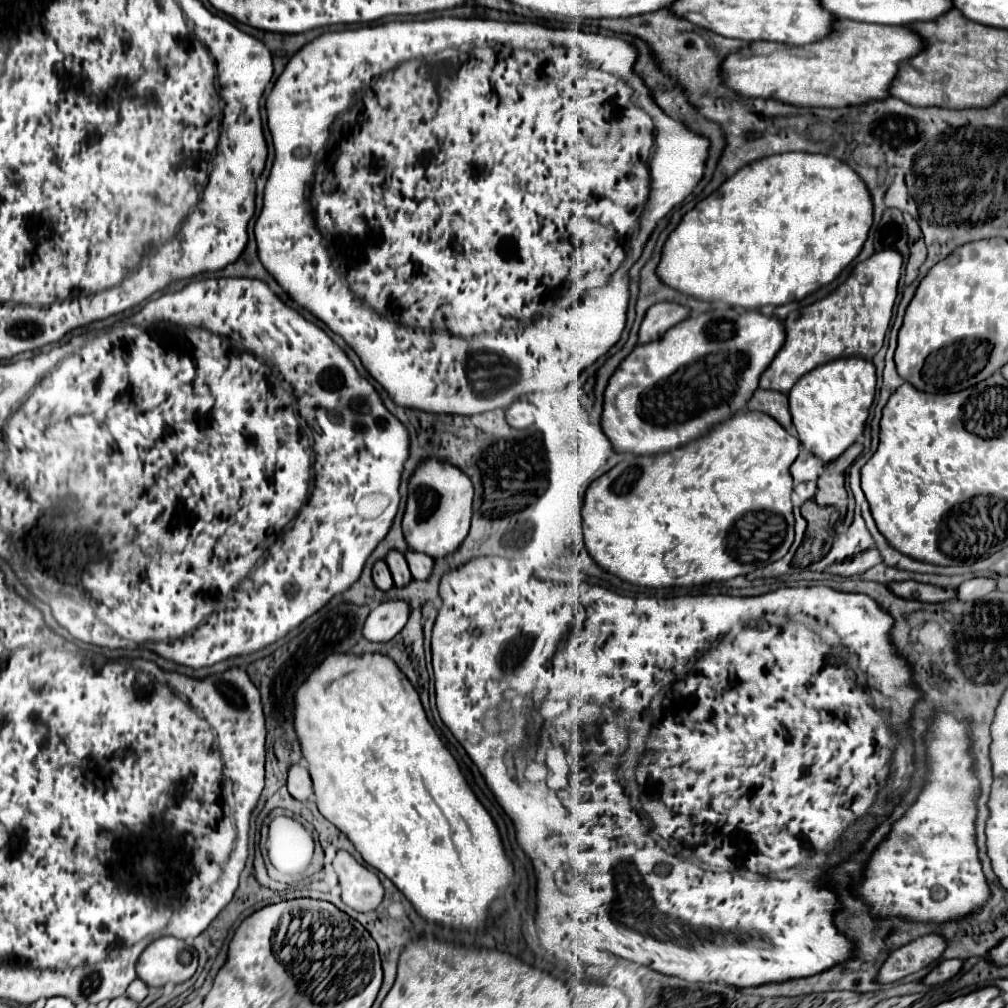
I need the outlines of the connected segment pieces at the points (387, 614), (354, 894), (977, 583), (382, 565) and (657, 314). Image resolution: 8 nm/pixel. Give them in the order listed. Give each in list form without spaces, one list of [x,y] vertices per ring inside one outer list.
[[[385,601],[371,609],[365,625],[363,637],[371,643],[391,641],[407,623],[409,607],[403,601]]]
[[[337,851],[333,859],[335,873],[339,875],[339,887],[343,903],[359,913],[375,911],[385,895],[379,877],[367,867],[359,865],[347,851]]]
[[[987,577],[969,579],[957,587],[957,599],[959,601],[977,601],[977,599],[983,599],[987,593],[991,593],[993,587],[995,587],[993,579],[987,579]]]
[[[385,561],[375,563],[373,581],[375,581],[377,589],[381,589],[381,591],[389,591],[393,587],[393,579],[391,579],[391,573],[389,573],[389,567],[387,567]]]
[[[655,303],[645,313],[645,319],[639,329],[637,345],[661,339],[661,335],[665,335],[667,329],[681,323],[687,315],[689,315],[689,311],[677,303]]]

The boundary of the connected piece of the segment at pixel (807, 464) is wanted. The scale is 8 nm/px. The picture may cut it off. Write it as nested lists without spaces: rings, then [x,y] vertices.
[[[801,451],[801,455],[797,457],[797,461],[791,467],[791,475],[793,475],[795,483],[815,481],[821,475],[821,463],[813,453]]]

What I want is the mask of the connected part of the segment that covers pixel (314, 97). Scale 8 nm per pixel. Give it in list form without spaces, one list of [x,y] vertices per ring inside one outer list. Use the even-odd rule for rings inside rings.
[[[445,17],[445,19],[429,19],[429,21],[409,21],[409,23],[401,23],[401,21],[395,21],[395,23],[385,23],[385,25],[375,25],[375,27],[361,27],[361,29],[347,29],[347,31],[337,31],[337,33],[325,33],[325,35],[321,35],[321,37],[317,37],[317,39],[315,39],[315,41],[311,41],[311,43],[307,43],[307,45],[305,45],[305,47],[303,47],[303,49],[301,49],[301,51],[297,51],[297,53],[295,53],[295,55],[293,55],[293,57],[291,57],[291,61],[289,61],[289,63],[287,63],[287,67],[285,67],[285,71],[283,71],[283,73],[281,73],[281,77],[279,77],[279,79],[277,79],[277,83],[275,83],[275,85],[273,85],[273,91],[271,91],[271,93],[269,93],[269,97],[267,97],[267,105],[265,105],[265,109],[267,109],[267,125],[269,125],[269,131],[271,131],[271,137],[273,137],[273,147],[275,147],[275,161],[273,161],[273,167],[271,167],[271,173],[269,173],[269,179],[267,179],[267,185],[265,185],[265,195],[263,195],[263,209],[261,209],[261,215],[259,215],[259,217],[257,217],[257,221],[255,221],[255,239],[257,239],[257,247],[259,247],[259,259],[261,259],[261,263],[263,263],[263,267],[265,267],[265,269],[267,269],[267,271],[269,271],[269,273],[271,273],[271,275],[273,275],[273,277],[275,277],[275,281],[277,281],[277,283],[279,283],[279,285],[281,285],[281,287],[283,287],[283,289],[285,289],[285,291],[287,291],[287,293],[289,293],[289,295],[291,295],[291,297],[293,297],[293,299],[295,299],[295,301],[297,301],[297,303],[299,303],[299,305],[303,305],[303,307],[305,307],[305,309],[309,309],[309,311],[311,311],[311,313],[313,313],[313,315],[315,315],[315,317],[319,317],[319,319],[321,319],[321,321],[323,321],[323,323],[327,323],[327,327],[329,327],[329,329],[331,329],[331,331],[333,331],[333,333],[339,333],[339,335],[341,335],[341,337],[343,337],[343,339],[345,339],[345,341],[347,341],[347,345],[351,345],[351,347],[353,347],[353,349],[355,349],[355,351],[357,351],[357,355],[359,355],[359,357],[361,357],[361,361],[363,361],[363,365],[365,365],[365,369],[367,369],[367,371],[369,371],[369,373],[371,373],[371,375],[373,375],[373,377],[375,377],[375,379],[377,379],[377,381],[379,381],[379,383],[381,383],[381,385],[383,385],[383,389],[385,389],[385,391],[387,391],[387,393],[389,393],[389,397],[391,397],[391,399],[393,399],[393,401],[395,401],[395,403],[397,403],[397,405],[403,405],[403,407],[405,407],[405,403],[409,403],[409,407],[415,407],[415,409],[421,409],[421,411],[431,411],[431,413],[459,413],[459,415],[475,415],[475,413],[483,413],[483,411],[493,411],[493,409],[505,409],[505,407],[509,407],[509,405],[511,405],[511,403],[513,403],[513,401],[515,401],[515,399],[517,399],[517,397],[519,397],[519,395],[525,395],[525,393],[533,393],[533,391],[553,391],[553,389],[559,389],[559,387],[565,387],[565,385],[567,385],[567,383],[571,383],[571,381],[573,381],[573,379],[575,379],[575,377],[579,377],[579,373],[581,373],[581,371],[583,371],[583,369],[585,369],[585,367],[589,367],[589,365],[593,365],[593,363],[595,363],[595,361],[597,361],[597,359],[599,359],[599,357],[601,357],[601,355],[605,355],[605,353],[607,353],[607,351],[609,351],[609,349],[611,349],[611,347],[613,347],[613,345],[615,345],[615,343],[617,343],[617,341],[619,341],[619,337],[621,337],[621,331],[623,331],[623,327],[625,327],[625,324],[626,324],[626,319],[627,319],[627,297],[629,297],[629,278],[628,278],[628,276],[627,276],[627,272],[628,272],[628,271],[629,271],[629,270],[630,270],[630,268],[631,268],[631,267],[632,267],[632,266],[633,266],[633,265],[634,265],[634,263],[635,263],[635,262],[636,262],[636,261],[637,261],[637,260],[638,260],[638,259],[639,259],[639,258],[640,258],[640,256],[641,256],[641,253],[642,253],[642,251],[643,251],[643,248],[644,248],[644,246],[645,246],[645,244],[646,244],[646,242],[647,242],[647,241],[648,241],[648,239],[649,239],[649,237],[650,237],[650,235],[651,235],[651,234],[652,234],[652,232],[653,232],[653,230],[654,230],[654,229],[655,229],[655,227],[656,227],[656,225],[657,225],[657,223],[658,223],[658,222],[657,222],[657,221],[659,221],[659,220],[661,220],[661,219],[662,219],[662,218],[663,218],[663,217],[665,217],[665,216],[666,216],[666,215],[667,215],[667,213],[669,213],[669,211],[671,211],[671,209],[673,209],[673,207],[675,207],[675,205],[677,205],[677,203],[681,203],[681,201],[683,201],[683,199],[685,199],[685,197],[687,197],[687,195],[689,195],[689,193],[691,193],[691,191],[693,191],[693,187],[695,187],[695,185],[697,185],[697,181],[699,181],[699,179],[701,179],[701,175],[703,175],[703,167],[705,167],[705,162],[706,162],[706,159],[707,159],[707,157],[708,157],[708,150],[709,150],[709,147],[710,147],[710,143],[709,143],[709,141],[708,141],[708,140],[707,140],[707,139],[705,139],[705,137],[703,137],[703,136],[701,136],[701,135],[699,135],[699,134],[697,134],[697,133],[695,133],[695,132],[694,132],[694,131],[691,131],[691,129],[689,129],[689,128],[688,128],[688,127],[686,127],[686,126],[685,126],[685,125],[684,125],[684,124],[682,124],[682,123],[677,123],[677,121],[673,121],[673,119],[669,119],[669,117],[665,117],[665,115],[663,115],[663,111],[661,111],[661,109],[659,109],[659,107],[657,107],[657,105],[653,105],[653,103],[651,103],[651,101],[649,101],[649,99],[647,99],[647,89],[645,89],[645,87],[643,87],[643,83],[641,83],[641,79],[639,79],[639,81],[629,81],[629,83],[623,83],[623,81],[621,81],[621,79],[619,79],[619,77],[635,77],[635,75],[633,75],[633,73],[631,73],[631,67],[633,67],[633,63],[635,63],[635,57],[637,57],[637,51],[635,51],[635,49],[633,49],[633,47],[631,47],[631,45],[629,45],[629,43],[627,43],[627,41],[621,41],[621,39],[615,39],[615,37],[603,37],[603,35],[601,35],[601,34],[599,34],[599,33],[583,33],[583,31],[579,31],[579,29],[563,29],[563,31],[553,31],[553,29],[547,29],[547,27],[541,27],[541,25],[533,25],[533,23],[499,23],[499,21],[487,21],[487,19],[457,19],[457,17]],[[445,45],[447,45],[447,49],[459,49],[459,57],[451,57],[451,55],[453,55],[453,53],[449,53],[449,59],[445,59],[445,63],[437,63],[437,65],[435,65],[435,67],[433,67],[433,69],[431,69],[431,71],[429,71],[429,81],[431,81],[431,85],[433,85],[433,87],[429,87],[429,85],[427,85],[427,87],[409,87],[409,97],[399,97],[399,99],[397,99],[397,103],[391,103],[391,105],[387,105],[387,107],[381,107],[381,103],[379,103],[379,97],[377,97],[377,93],[375,93],[375,91],[373,91],[373,89],[371,89],[371,87],[365,87],[365,85],[367,85],[367,83],[369,83],[369,81],[371,81],[371,79],[373,79],[373,77],[381,77],[381,75],[385,75],[385,73],[389,73],[389,71],[393,71],[393,69],[395,69],[395,67],[399,67],[399,65],[401,65],[401,63],[405,63],[405,59],[423,59],[423,57],[427,57],[427,55],[435,55],[435,53],[431,53],[431,51],[429,51],[429,47],[445,47]],[[419,99],[421,99],[421,105],[423,105],[423,103],[425,103],[425,111],[411,111],[411,105],[413,105],[413,103],[419,103]],[[641,101],[643,101],[643,103],[651,103],[651,105],[649,105],[649,113],[645,113],[645,111],[643,111],[643,109],[641,109],[641,107],[639,107],[639,103],[641,103]],[[326,146],[327,146],[327,149],[329,149],[329,153],[327,153],[327,157],[325,157],[325,159],[323,159],[323,161],[321,161],[321,163],[319,163],[319,167],[317,167],[317,173],[315,173],[315,185],[313,185],[313,195],[311,195],[311,203],[309,203],[309,197],[307,197],[307,187],[311,187],[311,181],[313,181],[313,171],[315,171],[315,168],[316,168],[316,165],[317,165],[317,163],[318,163],[318,162],[319,162],[319,160],[320,160],[320,159],[321,159],[321,158],[322,158],[322,157],[323,157],[323,156],[324,156],[324,153],[325,153],[325,152],[326,152]],[[311,205],[313,205],[313,209],[315,209],[315,217],[317,217],[317,227],[319,227],[319,231],[321,231],[321,233],[323,233],[323,235],[325,235],[325,243],[323,243],[323,239],[321,239],[321,235],[319,235],[319,231],[317,231],[317,227],[315,227],[315,217],[313,217],[313,211],[311,211]],[[639,215],[641,215],[641,216],[640,216],[640,227],[639,227],[639,230],[638,230],[638,232],[637,232],[637,233],[636,233],[636,234],[635,234],[635,235],[634,235],[634,236],[631,236],[631,237],[630,237],[630,239],[632,239],[632,240],[629,240],[629,243],[628,243],[628,245],[629,245],[629,247],[630,247],[630,248],[627,248],[627,249],[628,249],[628,250],[627,250],[627,255],[626,255],[626,259],[625,259],[625,245],[627,245],[627,235],[631,235],[631,233],[633,233],[633,231],[637,231],[637,219],[639,219]],[[403,317],[409,317],[409,323],[405,323],[405,321],[403,321]],[[453,337],[483,337],[483,339],[485,339],[485,337],[489,337],[489,339],[493,339],[493,347],[487,347],[487,345],[485,345],[485,347],[483,347],[483,351],[481,351],[481,349],[479,349],[479,347],[477,347],[477,349],[469,349],[469,345],[461,345],[461,347],[455,347],[455,339],[453,339]]]

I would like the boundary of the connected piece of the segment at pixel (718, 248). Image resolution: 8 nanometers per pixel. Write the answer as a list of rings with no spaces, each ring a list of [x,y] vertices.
[[[781,153],[771,155],[759,161],[753,161],[739,169],[733,177],[729,177],[717,191],[713,191],[709,197],[699,201],[691,211],[683,215],[675,231],[669,235],[669,239],[663,245],[661,261],[657,265],[657,277],[671,289],[685,293],[689,297],[695,297],[699,301],[721,301],[729,307],[741,307],[741,309],[759,309],[763,305],[785,305],[791,301],[801,301],[809,293],[817,291],[823,285],[829,285],[861,251],[869,227],[873,223],[873,205],[869,191],[865,183],[859,179],[859,175],[845,163],[841,163],[835,157],[829,155],[813,155],[813,153]]]

